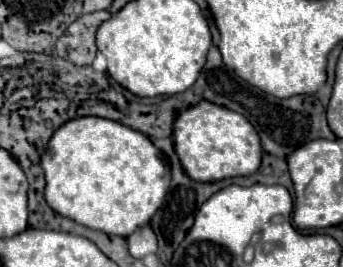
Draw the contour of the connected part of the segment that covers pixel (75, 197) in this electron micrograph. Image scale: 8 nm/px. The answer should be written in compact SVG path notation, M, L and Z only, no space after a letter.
M81 116L63 124L63 128L51 136L41 166L46 182L44 198L55 212L93 230L123 238L135 228L149 224L169 192L170 167L163 152L145 134L99 116Z

